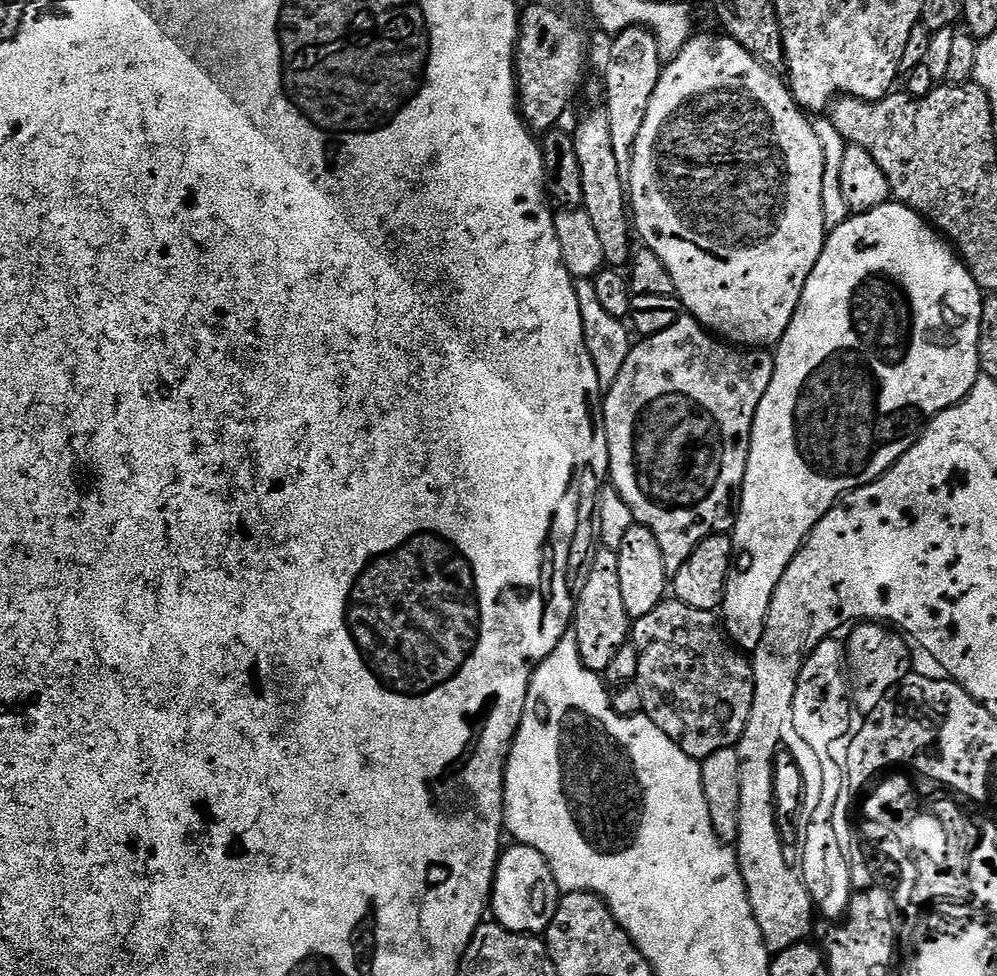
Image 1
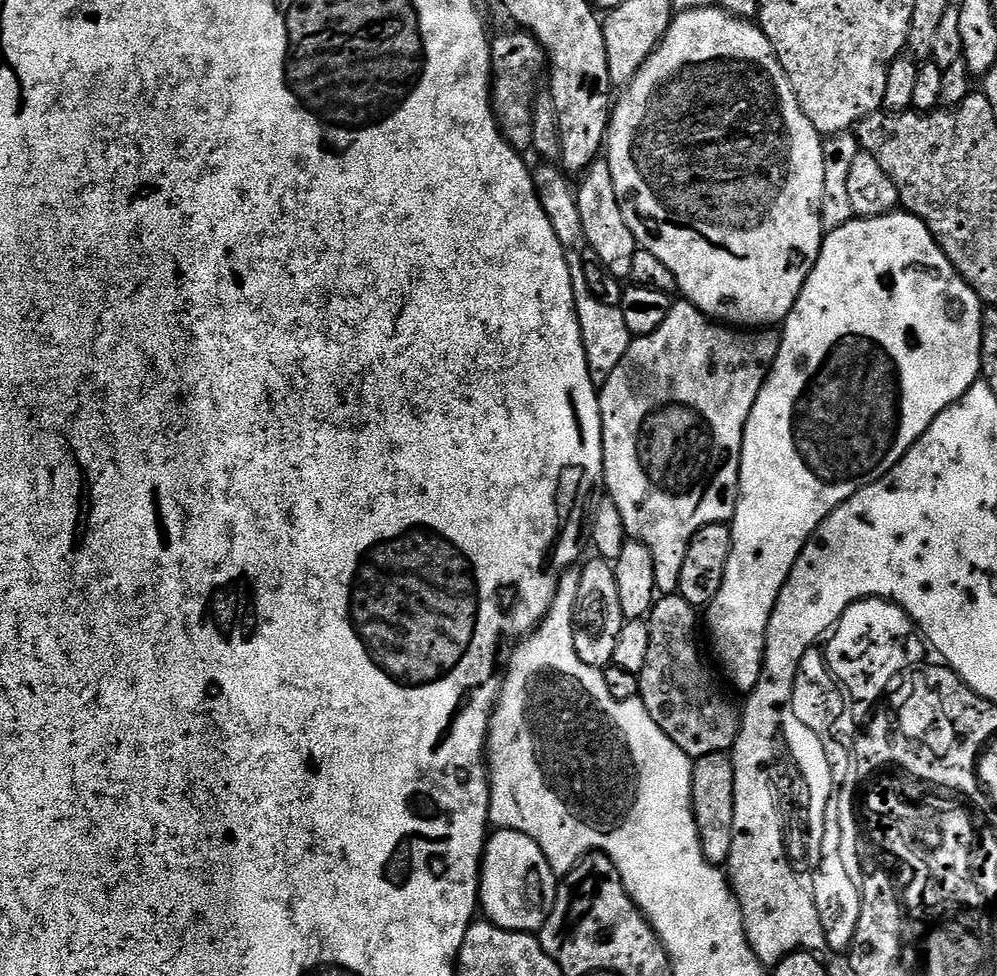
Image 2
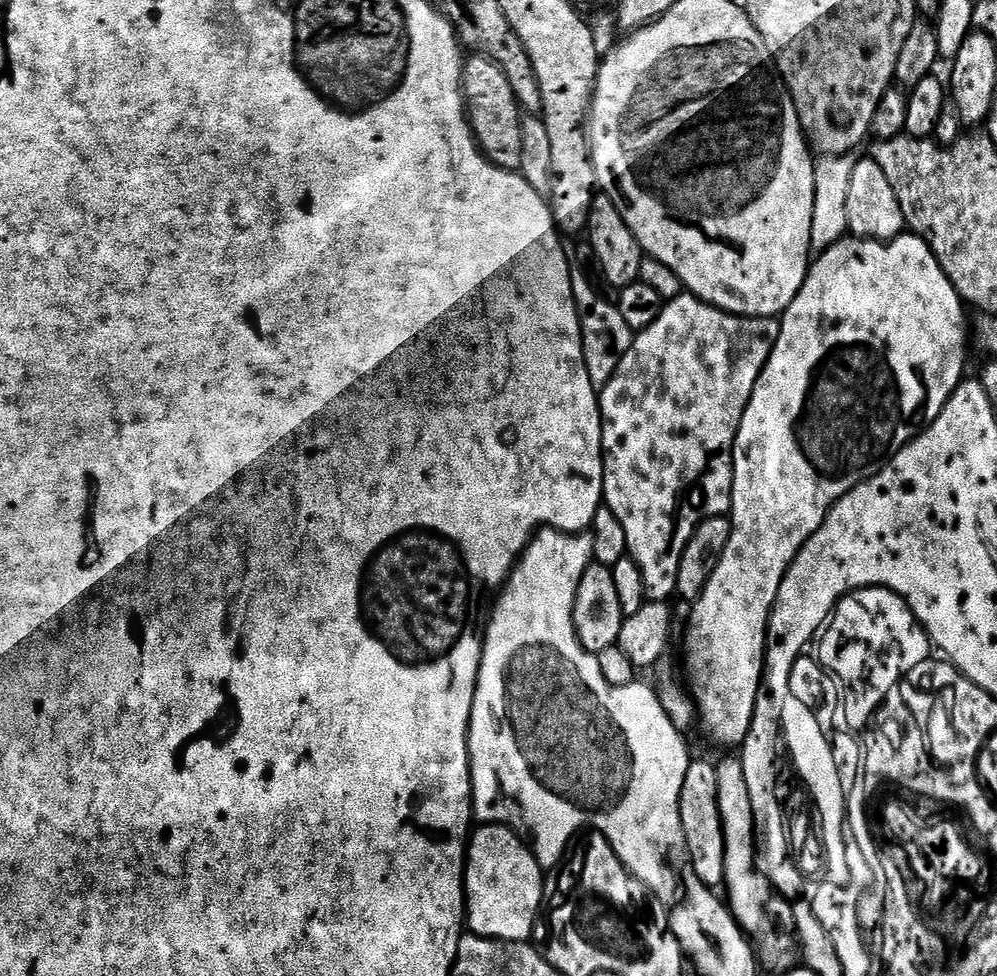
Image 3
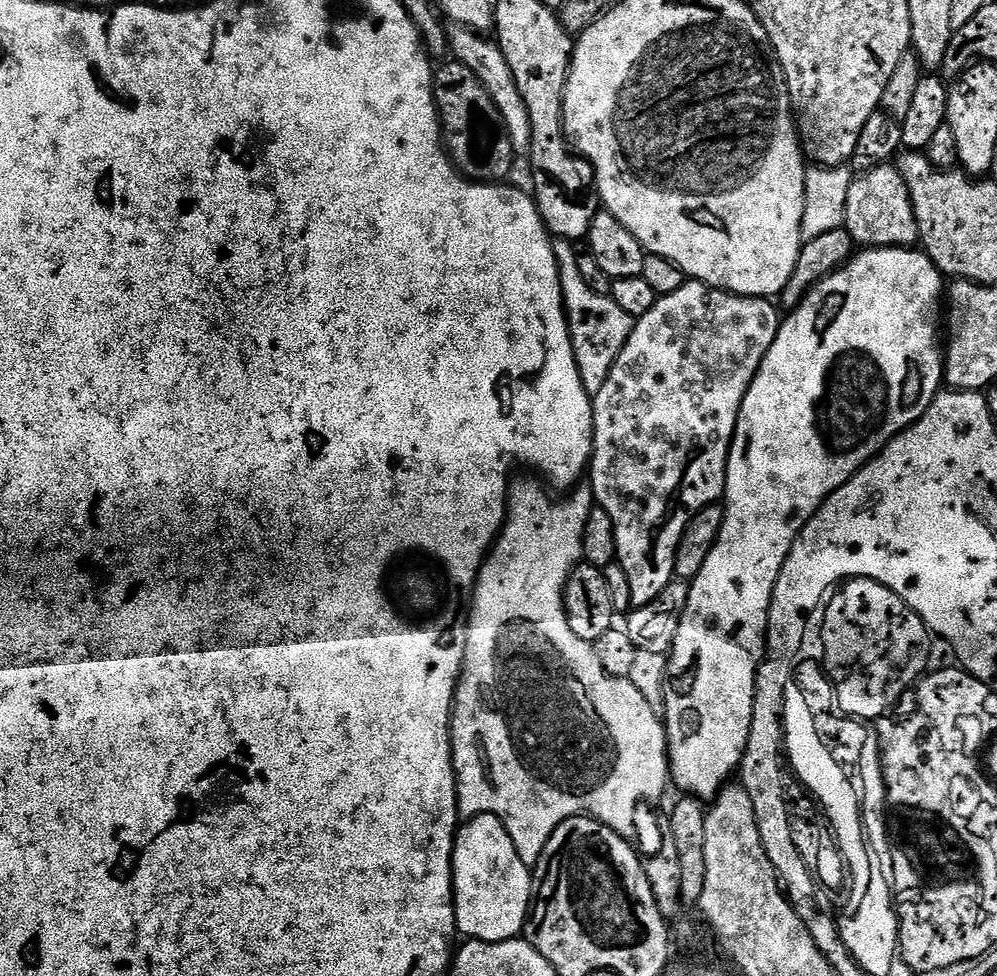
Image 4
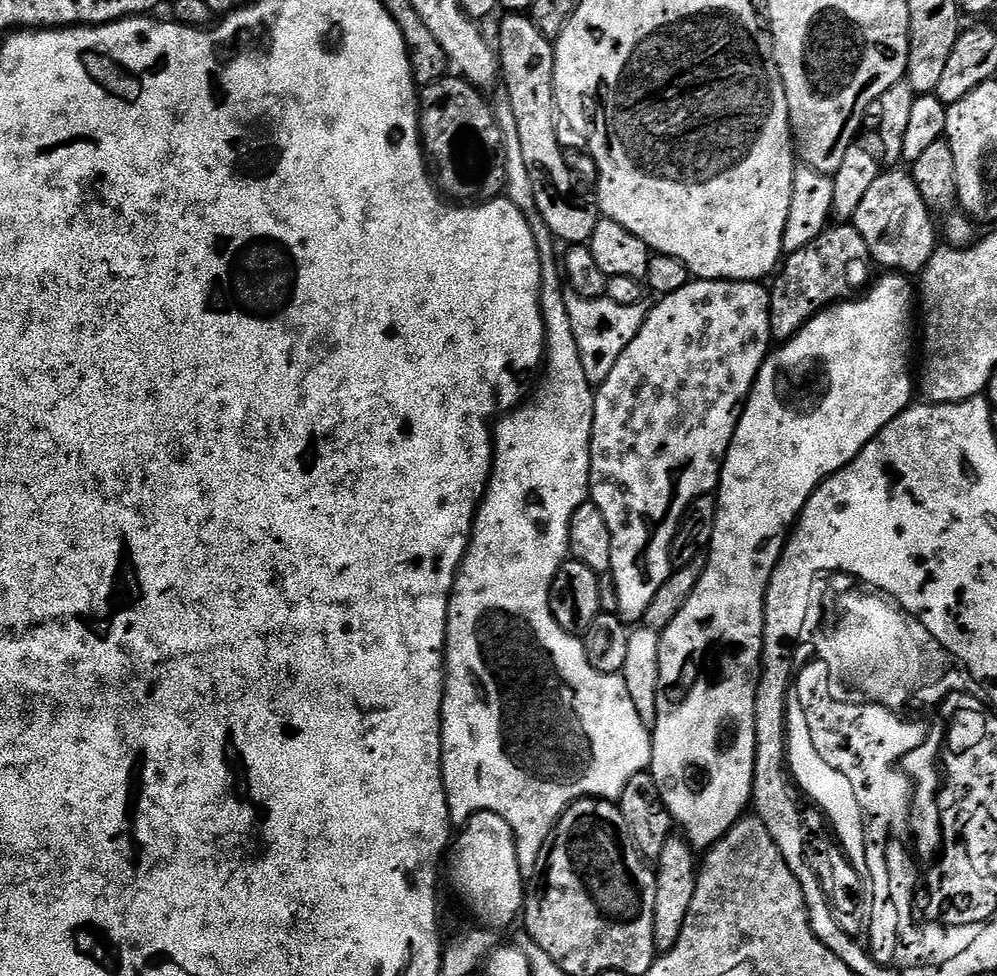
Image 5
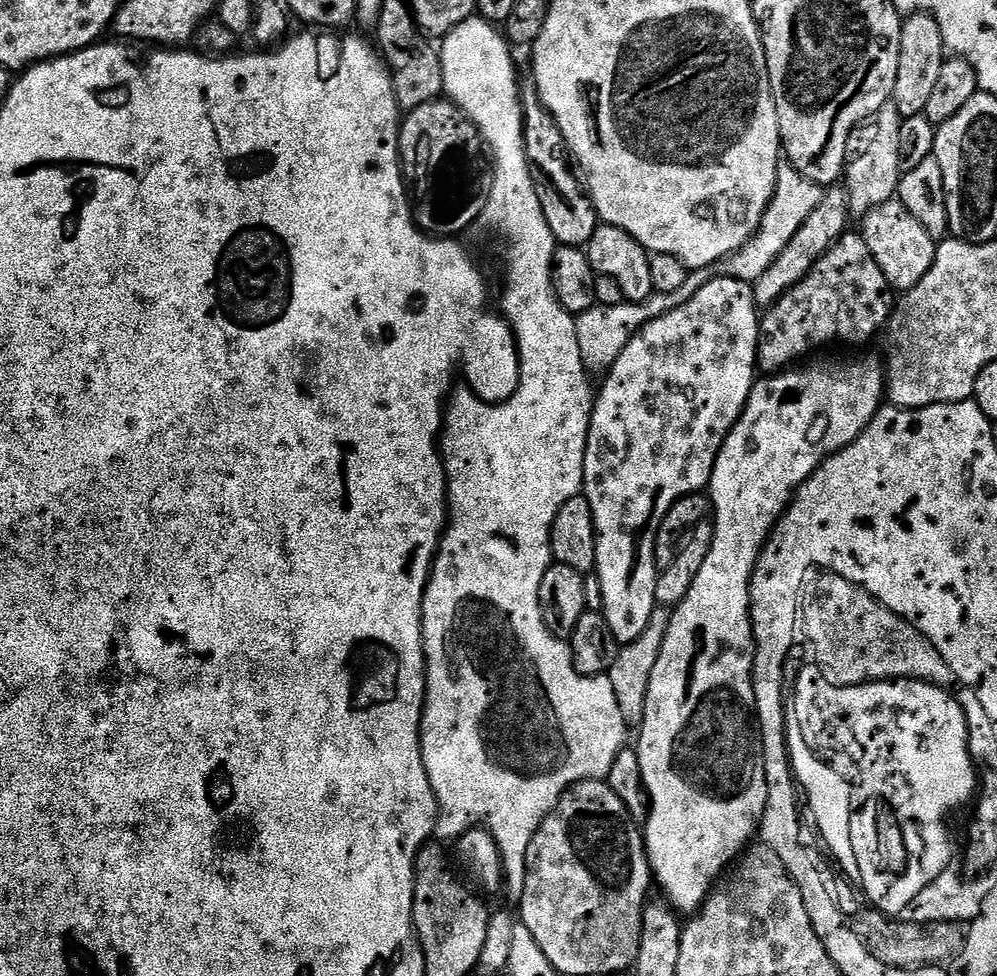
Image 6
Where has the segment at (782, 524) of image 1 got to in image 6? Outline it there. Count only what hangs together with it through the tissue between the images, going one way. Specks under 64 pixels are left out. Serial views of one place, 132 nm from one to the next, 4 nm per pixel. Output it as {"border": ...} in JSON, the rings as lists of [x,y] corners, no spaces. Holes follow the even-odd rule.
{"border":[[[860,360],[857,364],[824,364],[821,368],[800,367],[804,366],[796,366],[791,370],[768,374],[757,379],[752,386],[752,393],[749,394],[748,401],[744,404],[738,422],[724,439],[722,450],[714,462],[714,470],[710,481],[710,504],[714,509],[714,516],[716,512],[716,520],[711,521],[714,538],[710,546],[710,554],[706,554],[706,563],[702,565],[702,570],[698,570],[698,578],[694,578],[694,586],[690,586],[690,594],[686,594],[683,602],[675,605],[674,611],[669,615],[668,629],[664,632],[664,641],[659,654],[656,656],[654,670],[650,674],[650,686],[648,687],[646,706],[644,707],[644,721],[641,722],[638,729],[638,735],[640,735],[638,751],[640,753],[640,765],[642,766],[642,778],[650,801],[648,819],[643,825],[642,835],[644,847],[648,850],[648,864],[652,868],[655,883],[658,888],[660,884],[661,890],[668,895],[665,896],[667,903],[671,904],[680,914],[699,912],[701,904],[707,900],[709,892],[716,887],[718,881],[725,875],[729,865],[753,843],[768,801],[770,787],[768,775],[770,775],[770,772],[764,763],[764,742],[760,738],[760,730],[756,719],[756,699],[754,698],[754,686],[752,685],[752,660],[756,657],[756,640],[752,636],[750,590],[752,589],[752,575],[756,569],[760,551],[764,549],[764,543],[768,541],[772,531],[776,529],[780,517],[791,504],[792,497],[796,495],[796,489],[815,474],[818,466],[826,457],[842,450],[862,435],[868,423],[876,417],[876,412],[882,407],[882,401],[886,396],[886,372],[881,361],[880,364],[876,360]]]}

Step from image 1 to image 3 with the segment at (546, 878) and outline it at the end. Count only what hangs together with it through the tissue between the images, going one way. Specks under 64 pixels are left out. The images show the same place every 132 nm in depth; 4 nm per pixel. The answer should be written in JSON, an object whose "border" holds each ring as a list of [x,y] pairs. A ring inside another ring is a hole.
{"border":[[[502,824],[477,827],[471,833],[464,861],[467,931],[492,940],[531,941],[532,927],[535,924],[537,927],[542,912],[545,879],[531,847],[511,827]]]}

